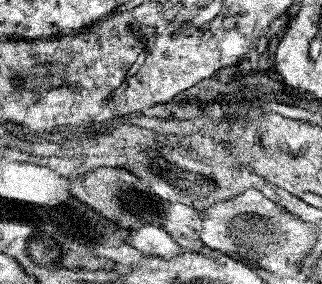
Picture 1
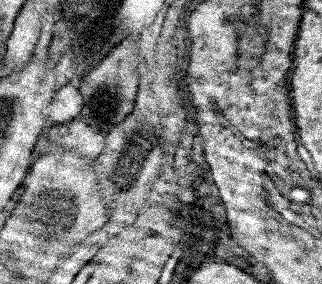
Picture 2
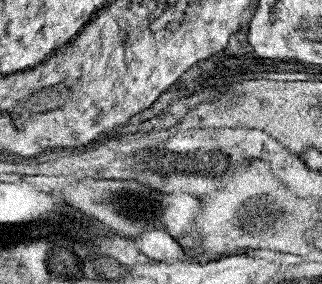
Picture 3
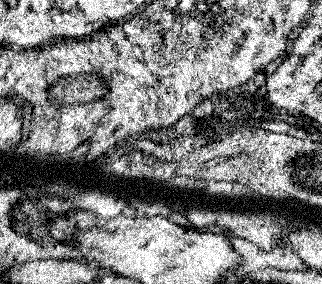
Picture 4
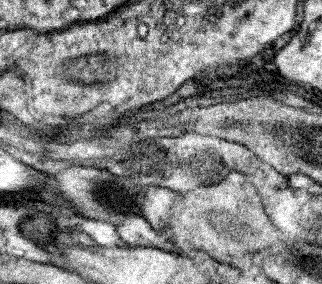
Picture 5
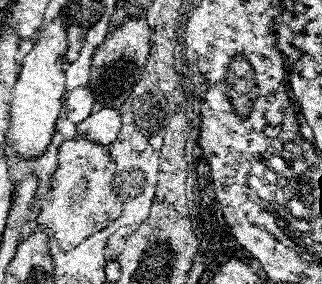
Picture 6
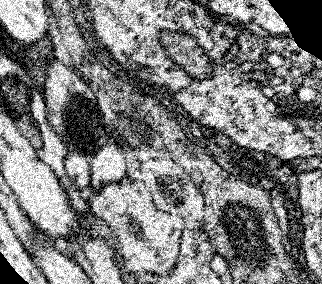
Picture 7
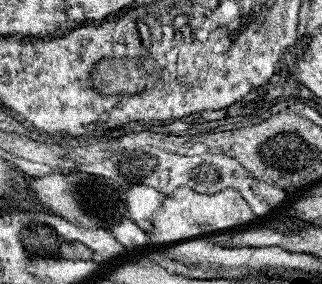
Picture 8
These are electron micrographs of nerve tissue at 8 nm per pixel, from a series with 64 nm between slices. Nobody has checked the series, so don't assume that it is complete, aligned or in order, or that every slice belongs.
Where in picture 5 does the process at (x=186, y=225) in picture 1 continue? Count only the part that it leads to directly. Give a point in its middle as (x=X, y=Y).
(x=157, y=203)

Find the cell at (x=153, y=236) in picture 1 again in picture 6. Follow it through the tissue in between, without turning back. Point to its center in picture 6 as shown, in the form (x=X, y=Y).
(x=80, y=103)

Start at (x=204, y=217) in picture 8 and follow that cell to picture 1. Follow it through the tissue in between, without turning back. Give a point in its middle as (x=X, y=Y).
(x=251, y=227)

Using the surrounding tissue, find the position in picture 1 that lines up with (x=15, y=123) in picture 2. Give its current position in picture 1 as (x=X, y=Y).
(x=188, y=279)

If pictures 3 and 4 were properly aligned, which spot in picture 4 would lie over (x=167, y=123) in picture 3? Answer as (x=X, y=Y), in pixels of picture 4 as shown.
(x=173, y=159)

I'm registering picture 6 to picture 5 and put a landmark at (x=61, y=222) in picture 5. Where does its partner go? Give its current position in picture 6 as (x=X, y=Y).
(x=88, y=33)

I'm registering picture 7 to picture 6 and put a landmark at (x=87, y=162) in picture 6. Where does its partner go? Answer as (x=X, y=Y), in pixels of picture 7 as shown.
(x=124, y=208)

